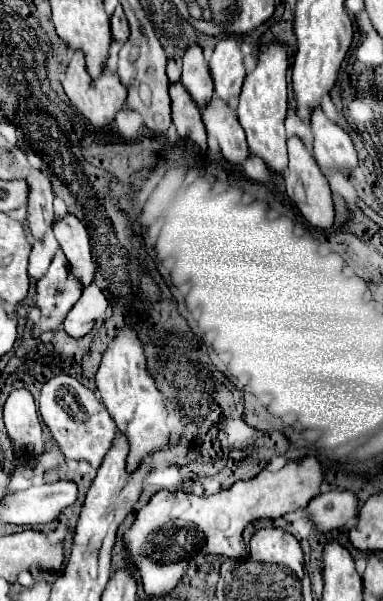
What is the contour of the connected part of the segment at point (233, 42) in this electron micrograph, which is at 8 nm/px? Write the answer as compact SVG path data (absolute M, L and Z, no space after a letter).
M225 37L217 43L209 59L211 75L215 81L215 95L223 101L237 97L245 79L243 53L235 37Z

